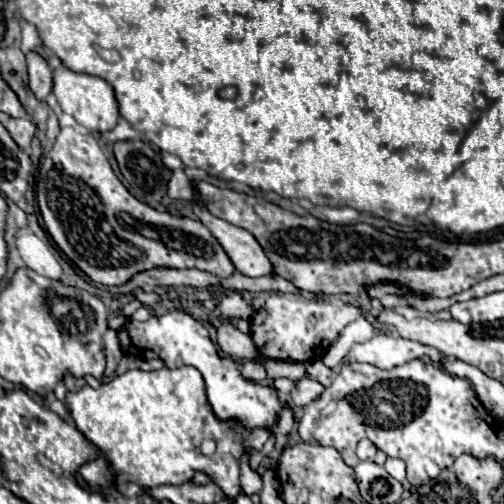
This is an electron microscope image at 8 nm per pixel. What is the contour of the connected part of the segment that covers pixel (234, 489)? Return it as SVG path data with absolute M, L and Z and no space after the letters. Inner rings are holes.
M164 367L164 369L160 369L160 371L130 369L130 371L126 371L124 375L112 379L110 383L100 385L98 389L92 389L92 387L86 385L84 389L80 389L80 391L76 391L76 393L68 393L68 395L66 395L66 405L68 405L68 409L70 409L70 415L72 415L78 431L84 433L84 437L102 451L102 457L98 457L96 461L90 461L90 463L86 463L86 465L80 467L80 475L82 475L90 485L104 485L104 487L108 487L108 485L112 485L112 481L116 481L116 487L118 487L120 491L126 489L126 481L134 481L134 483L138 483L140 487L158 487L158 485L166 485L166 483L170 483L170 485L182 485L182 483L192 481L192 477L194 477L196 473L206 473L210 479L214 479L214 483L216 483L230 499L234 499L234 497L240 493L240 481L238 481L238 477L240 477L240 457L242 457L244 453L250 455L252 451L260 451L260 449L264 447L264 443L268 441L268 437L272 435L272 431L270 431L270 429L264 429L264 427L246 429L238 419L220 421L220 419L214 415L214 411L210 409L210 403L208 403L208 399L206 399L204 379L202 379L200 371L198 371L198 369L192 369L192 367L180 367L180 369L168 369L168 367ZM208 441L214 443L214 453L208 453L208 451L204 449L204 445L206 445Z

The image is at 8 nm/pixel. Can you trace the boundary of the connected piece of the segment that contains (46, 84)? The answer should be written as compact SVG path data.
M26 53L28 59L28 73L30 73L30 89L40 99L46 101L48 93L52 91L52 71L48 63L38 53Z

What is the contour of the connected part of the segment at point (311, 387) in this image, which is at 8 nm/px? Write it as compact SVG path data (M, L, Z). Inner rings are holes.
M304 377L300 381L296 381L296 387L290 391L290 399L296 407L306 407L308 403L312 403L320 393L322 393L322 385L310 377Z

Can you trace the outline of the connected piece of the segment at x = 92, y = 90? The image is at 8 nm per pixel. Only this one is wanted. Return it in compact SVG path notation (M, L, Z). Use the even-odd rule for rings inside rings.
M66 67L54 71L54 95L64 113L72 115L82 127L92 129L92 133L108 133L118 123L118 103L114 97L114 89L100 77L74 73Z

